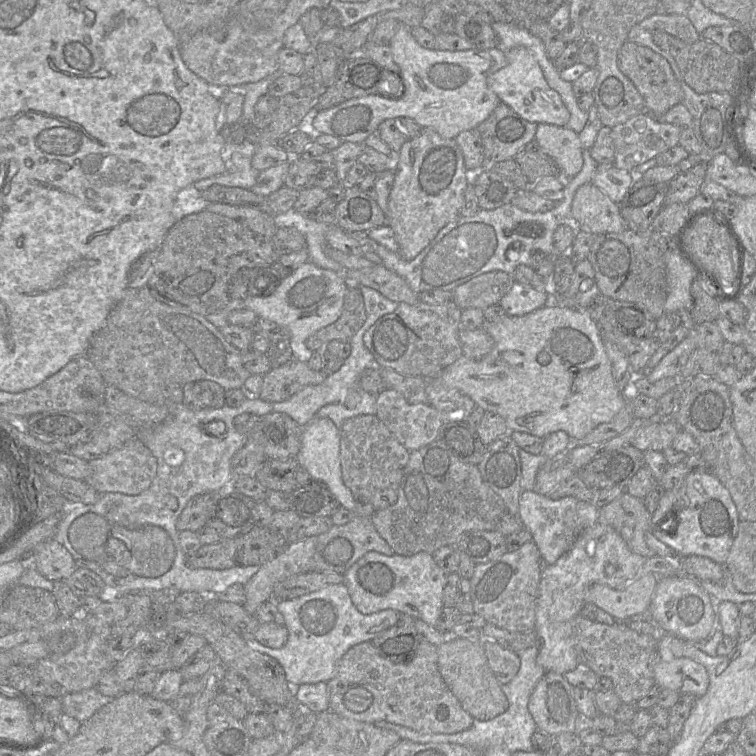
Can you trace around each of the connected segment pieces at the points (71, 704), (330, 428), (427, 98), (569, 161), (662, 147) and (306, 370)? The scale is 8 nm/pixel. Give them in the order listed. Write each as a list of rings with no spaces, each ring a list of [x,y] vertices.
[[[90,688],[76,693],[66,693],[61,698],[61,704],[64,714],[83,722],[112,699],[101,694],[96,688]]]
[[[315,417],[304,428],[301,437],[301,447],[297,455],[300,467],[304,467],[317,481],[324,482],[337,498],[340,507],[354,512],[356,499],[350,489],[344,484],[340,464],[340,430],[329,418]]]
[[[399,24],[389,42],[394,62],[399,67],[401,97],[372,94],[351,99],[327,110],[315,111],[313,127],[317,133],[364,144],[387,119],[410,118],[422,128],[431,128],[441,137],[455,139],[463,131],[474,130],[500,103],[488,87],[488,78],[507,65],[505,53],[497,47],[488,50],[440,51],[418,44],[410,27]]]
[[[537,124],[535,140],[542,151],[550,156],[561,170],[561,177],[569,180],[583,166],[583,148],[578,134],[567,126]]]
[[[649,112],[633,116],[624,123],[612,127],[615,146],[613,165],[619,169],[633,171],[637,166],[655,158],[657,155],[679,145],[681,127],[659,121]]]
[[[293,359],[263,375],[259,398],[270,403],[283,402],[304,387],[321,384],[327,376],[324,371],[311,369],[307,362]]]

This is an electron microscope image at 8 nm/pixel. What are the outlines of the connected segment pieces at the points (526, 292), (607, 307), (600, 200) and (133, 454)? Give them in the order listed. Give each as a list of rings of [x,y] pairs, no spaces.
[[[514,281],[499,305],[508,316],[522,316],[545,306],[547,298],[546,290],[537,290]]]
[[[601,294],[589,305],[587,312],[601,338],[605,337],[605,332],[620,332],[639,339],[650,338],[657,321],[646,309],[635,303]]]
[[[586,183],[580,186],[571,205],[572,223],[577,230],[588,231],[594,235],[606,233],[620,233],[628,229],[620,214],[619,204],[614,203],[608,195],[594,184]]]
[[[136,437],[106,455],[88,462],[91,474],[84,481],[101,494],[117,492],[138,495],[149,489],[157,473],[157,459]]]

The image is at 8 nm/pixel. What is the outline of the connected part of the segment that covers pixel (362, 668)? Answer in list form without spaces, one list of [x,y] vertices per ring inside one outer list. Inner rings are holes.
[[[426,640],[419,644],[415,656],[407,664],[396,664],[383,658],[371,641],[356,644],[340,658],[327,687],[329,710],[360,722],[386,721],[421,733],[453,734],[467,730],[474,720],[444,682],[438,668],[437,646]]]

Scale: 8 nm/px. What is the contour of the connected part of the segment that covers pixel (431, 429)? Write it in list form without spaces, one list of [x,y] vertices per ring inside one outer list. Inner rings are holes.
[[[393,389],[377,395],[376,416],[409,451],[433,442],[443,424],[440,413],[430,404],[410,403]]]

